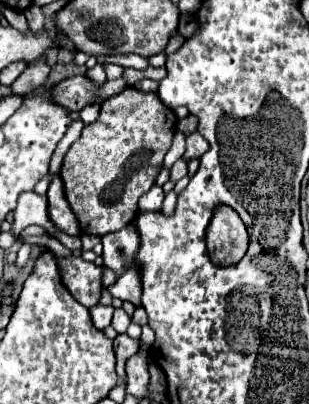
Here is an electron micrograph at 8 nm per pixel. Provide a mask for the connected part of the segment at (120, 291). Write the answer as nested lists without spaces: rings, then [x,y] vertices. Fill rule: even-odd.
[[[130,268],[114,285],[108,287],[110,293],[122,301],[132,301],[136,307],[141,304],[142,277],[140,269]]]

